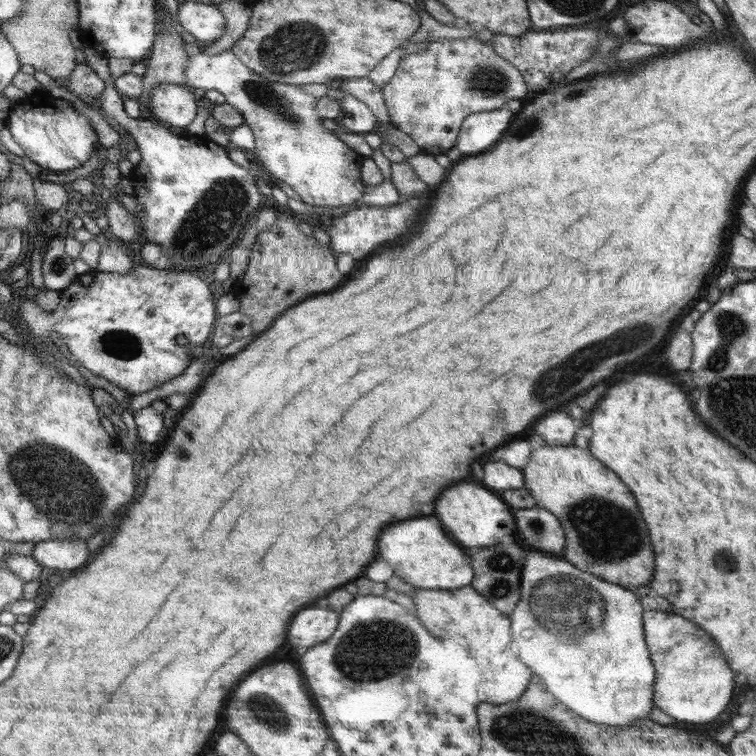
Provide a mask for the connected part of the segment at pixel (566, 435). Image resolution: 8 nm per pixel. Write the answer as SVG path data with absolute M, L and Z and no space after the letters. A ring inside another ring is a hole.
M552 412L534 424L534 434L542 437L548 445L572 445L572 436L576 436L574 420L566 412Z

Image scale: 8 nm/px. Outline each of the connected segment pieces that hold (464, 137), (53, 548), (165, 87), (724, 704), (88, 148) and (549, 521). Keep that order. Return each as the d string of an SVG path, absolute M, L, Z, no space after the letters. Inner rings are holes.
M505 107L492 112L476 112L462 123L460 134L457 136L456 146L463 153L463 156L481 155L498 144L513 118L514 114Z
M48 540L36 543L31 556L40 562L43 568L58 572L74 572L82 568L84 562L88 562L88 550L86 541Z
M159 84L153 89L150 105L154 119L166 126L186 129L198 114L196 98L186 85Z
M648 609L646 611L645 640L650 640L654 652L654 668L658 668L658 692L654 704L668 716L680 722L708 724L716 720L732 702L734 672L724 654L709 633L694 621L675 612Z
M17 102L6 115L6 127L16 142L24 149L26 158L34 161L46 172L72 171L96 152L100 146L94 134L94 126L84 114L78 114L72 106L34 106L32 102Z
M514 509L517 520L517 542L524 548L536 549L552 556L564 557L566 547L564 526L549 509Z

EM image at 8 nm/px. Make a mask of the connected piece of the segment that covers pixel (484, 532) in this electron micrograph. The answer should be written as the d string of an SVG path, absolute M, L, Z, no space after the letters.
M462 482L446 488L446 492L442 492L442 500L436 500L434 516L442 520L442 525L448 529L454 540L467 550L494 547L503 542L504 536L514 532L515 518L512 518L510 508L482 484Z

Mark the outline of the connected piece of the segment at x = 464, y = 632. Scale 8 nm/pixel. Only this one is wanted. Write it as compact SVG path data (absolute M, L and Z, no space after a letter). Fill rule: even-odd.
M471 586L458 590L428 590L418 588L412 594L412 600L418 612L418 620L434 636L442 636L442 640L458 638L459 644L466 646L470 656L477 662L481 670L481 679L476 684L476 698L490 704L504 704L518 700L533 678L533 670L516 654L512 638L512 621L509 616L498 609L487 597L482 596Z

